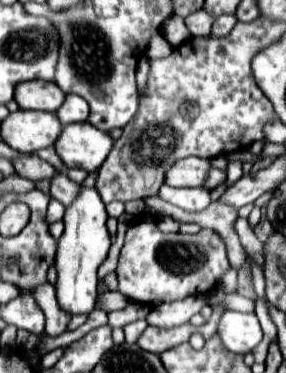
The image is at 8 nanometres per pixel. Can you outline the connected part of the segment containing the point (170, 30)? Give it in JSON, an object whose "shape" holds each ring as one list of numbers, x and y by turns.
{"shape":[[171,16,171,18,167,18,165,24,163,24,163,36,165,36,165,40,167,40,173,48,181,46,181,44,189,38,189,30,187,30,183,18,181,18,181,16]]}

